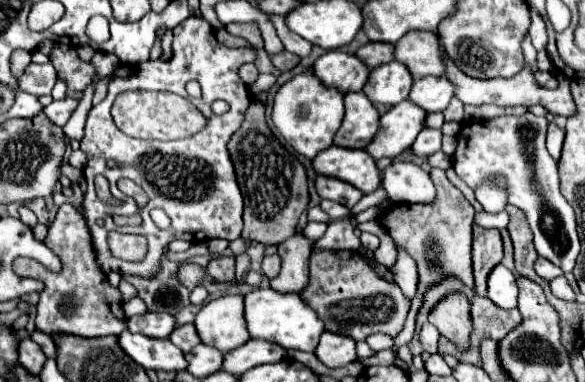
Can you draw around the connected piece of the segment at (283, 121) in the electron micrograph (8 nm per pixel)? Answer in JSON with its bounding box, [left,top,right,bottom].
[272,72,344,158]

